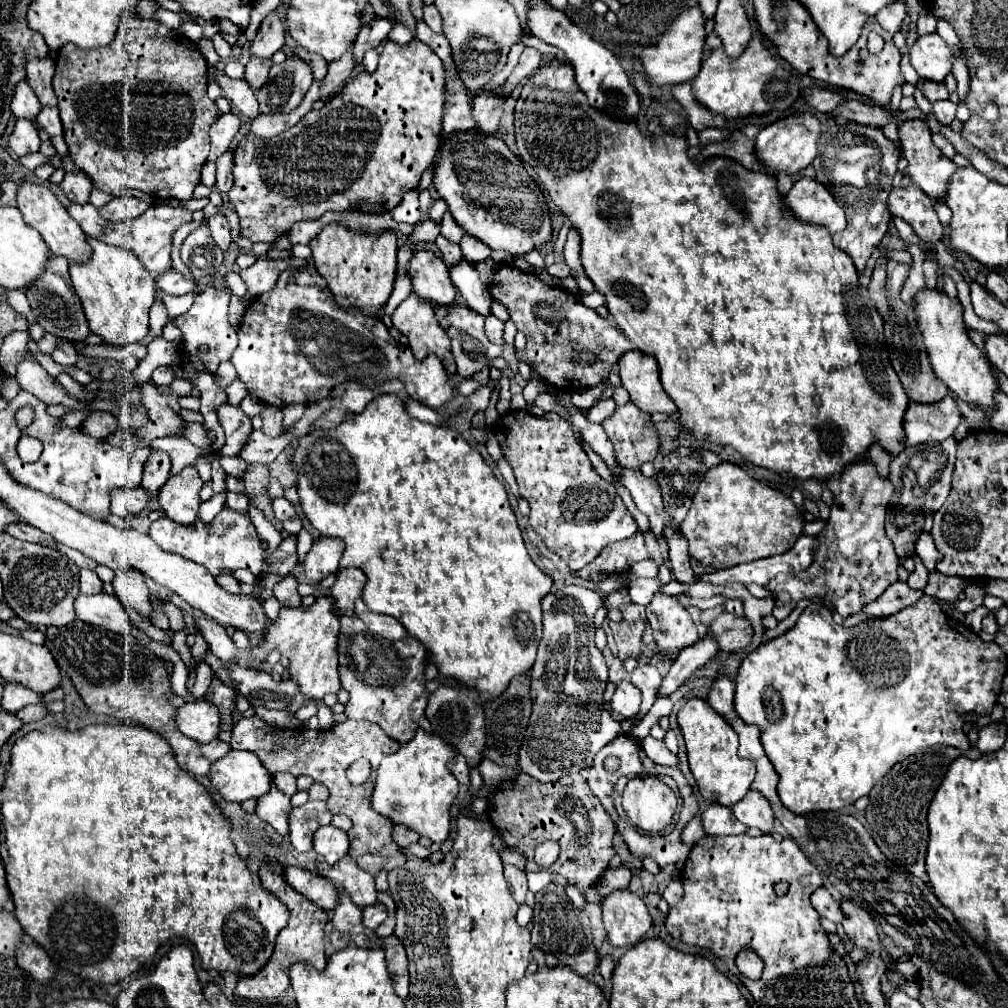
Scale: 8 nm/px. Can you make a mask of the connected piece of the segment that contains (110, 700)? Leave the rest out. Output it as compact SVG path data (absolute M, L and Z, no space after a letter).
M74 620L72 624L60 626L60 628L48 626L44 634L46 634L46 642L44 644L54 654L54 660L58 662L60 670L64 670L72 678L74 688L78 690L80 698L84 700L84 704L88 706L90 712L94 712L94 714L106 714L106 716L116 716L116 718L120 718L124 722L132 722L132 724L138 724L142 728L148 728L148 730L160 734L170 744L170 748L174 752L174 758L176 758L176 762L178 762L178 766L182 770L194 774L196 778L208 776L210 762L202 756L200 744L190 740L188 736L184 736L176 728L176 722L174 722L176 708L168 702L168 696L172 694L172 690L170 690L170 670L172 670L172 664L152 656L142 646L142 642L138 642L134 638L128 638L128 636L122 636L122 634L116 634L116 632L108 632L108 630L102 630L102 628L96 628L92 624L84 624L82 620Z

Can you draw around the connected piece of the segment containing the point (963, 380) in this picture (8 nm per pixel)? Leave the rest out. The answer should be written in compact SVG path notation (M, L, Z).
M924 288L914 298L914 314L918 330L922 332L924 346L930 358L930 366L940 378L952 396L966 402L970 408L980 410L994 410L994 394L1000 390L998 380L994 376L994 366L990 364L988 356L970 340L968 326L962 318L962 304L958 298L950 298L944 292L938 292L936 288Z

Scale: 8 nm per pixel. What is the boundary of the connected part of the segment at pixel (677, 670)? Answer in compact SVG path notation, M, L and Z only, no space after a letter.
M704 636L698 644L684 648L678 654L676 664L672 664L668 676L662 680L658 696L670 696L680 684L684 684L694 674L696 668L704 666L712 656L716 656L716 652L718 652L718 644L708 636Z

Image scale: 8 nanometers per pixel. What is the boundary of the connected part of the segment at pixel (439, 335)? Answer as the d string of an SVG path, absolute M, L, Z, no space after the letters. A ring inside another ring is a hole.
M410 294L396 312L392 314L394 328L398 328L406 338L416 360L424 360L428 354L436 354L446 366L448 374L456 374L454 356L450 352L450 338L444 328L438 326L434 318L434 308L416 294Z

